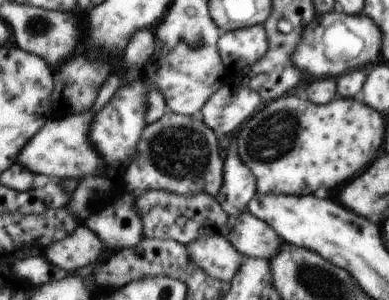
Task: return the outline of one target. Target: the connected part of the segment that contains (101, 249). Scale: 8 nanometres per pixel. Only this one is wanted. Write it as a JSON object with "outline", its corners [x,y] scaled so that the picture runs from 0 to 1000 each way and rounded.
{"outline":[[[208,743],[172,790],[123,817],[111,857],[134,887],[190,907],[252,873],[262,850],[278,857],[270,823],[249,783]]]}

